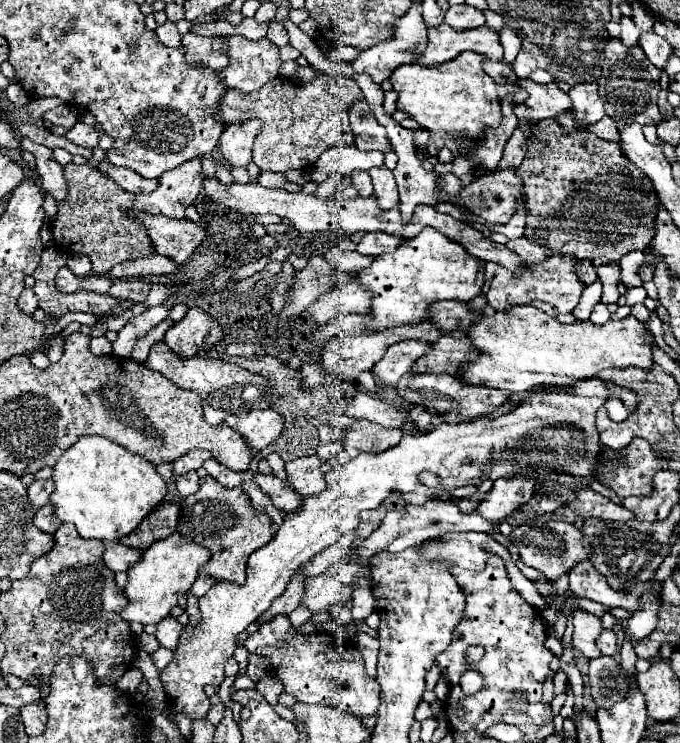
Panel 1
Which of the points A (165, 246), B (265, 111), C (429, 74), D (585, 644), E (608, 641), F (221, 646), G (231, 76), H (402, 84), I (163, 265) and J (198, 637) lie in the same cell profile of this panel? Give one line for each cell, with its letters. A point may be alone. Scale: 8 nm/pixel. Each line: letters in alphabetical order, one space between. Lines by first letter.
A
B
C H
D
E
F J
G
I

